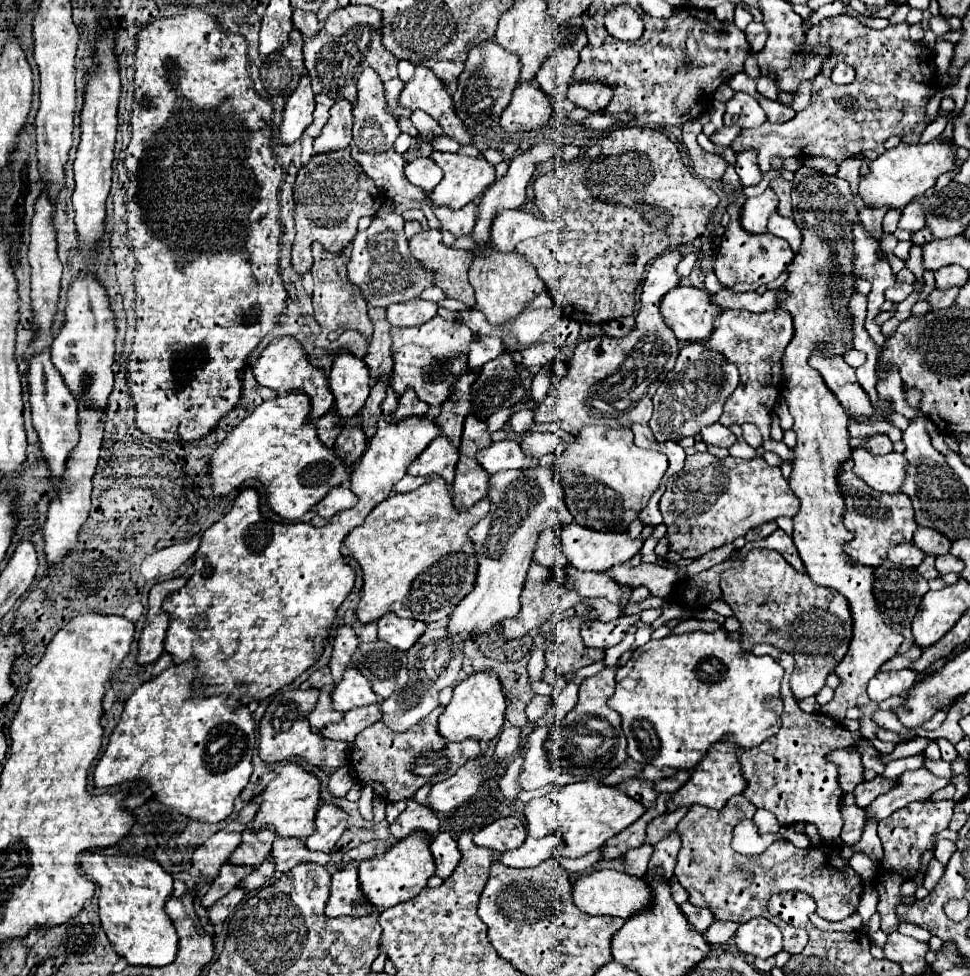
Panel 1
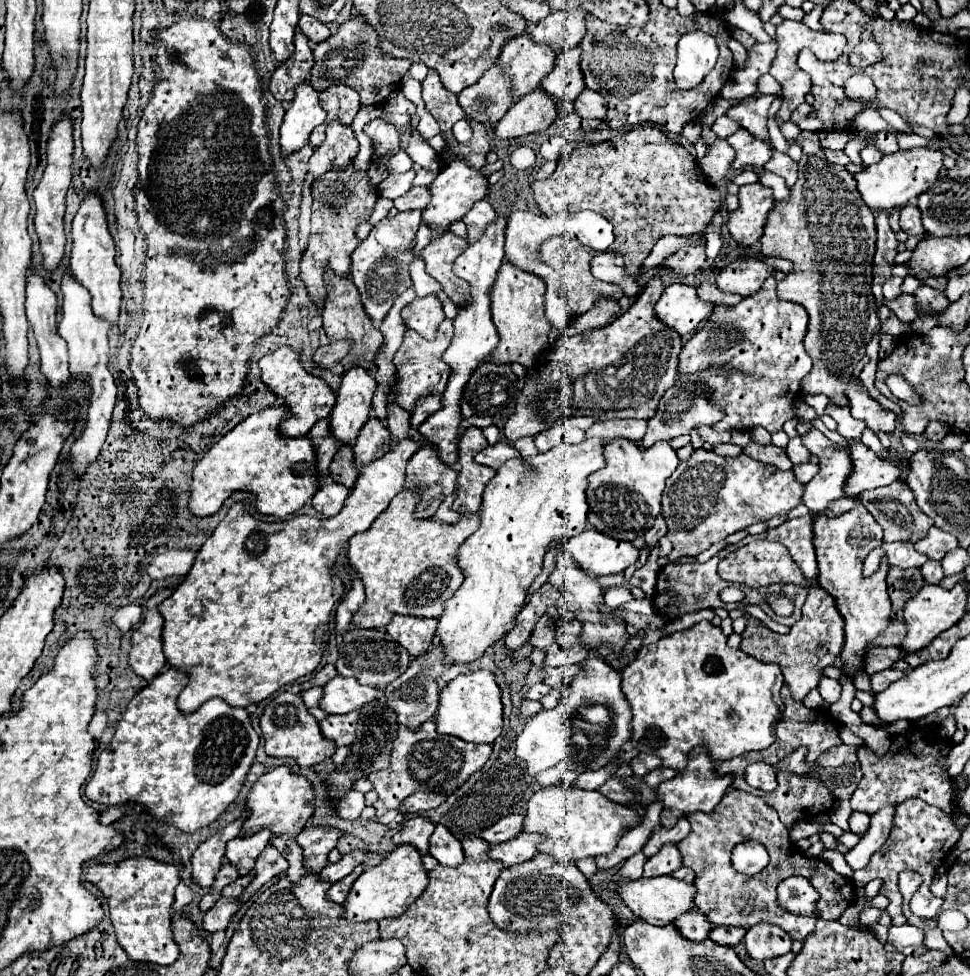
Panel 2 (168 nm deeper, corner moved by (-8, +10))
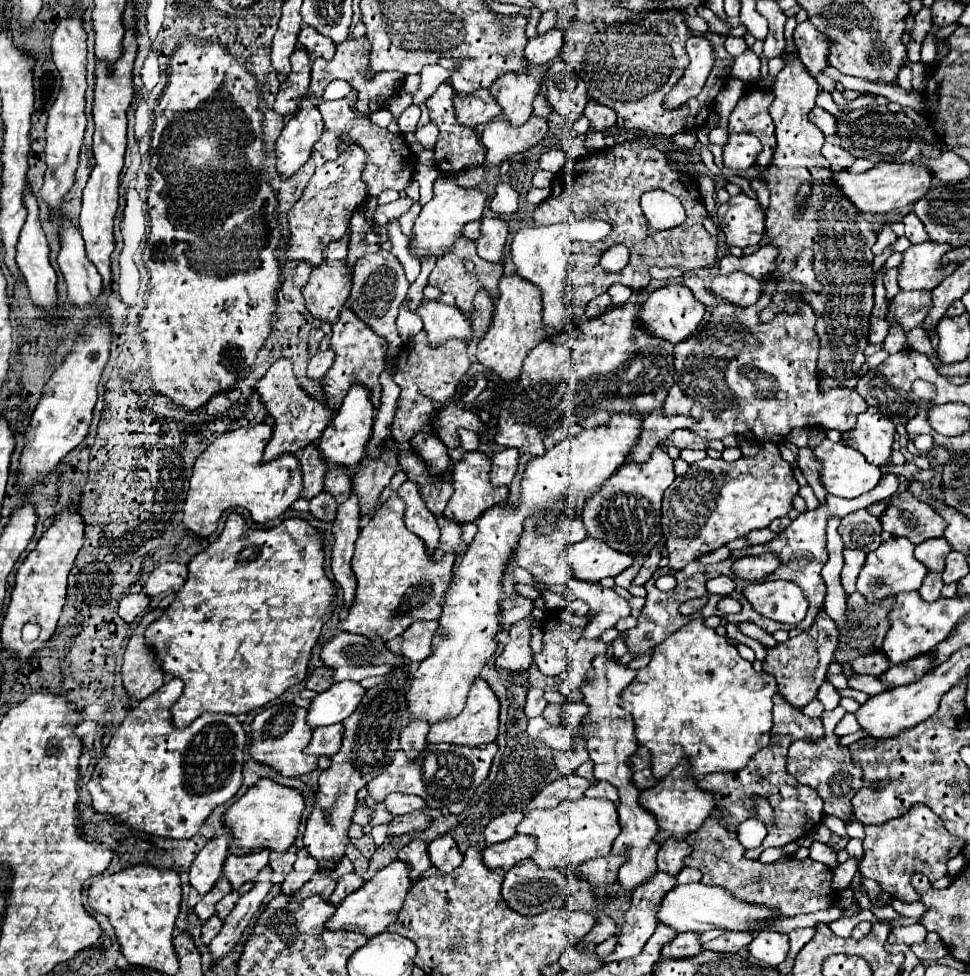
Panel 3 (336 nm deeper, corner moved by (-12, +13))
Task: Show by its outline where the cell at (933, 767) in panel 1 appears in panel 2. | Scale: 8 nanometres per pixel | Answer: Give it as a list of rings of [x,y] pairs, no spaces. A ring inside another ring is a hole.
[[[864,706],[859,714],[865,723],[868,723],[870,725],[875,725],[878,727],[887,727],[888,726],[887,723],[880,721],[880,719],[878,719],[878,717],[876,717],[876,713],[874,713],[874,709],[872,709],[871,707]]]

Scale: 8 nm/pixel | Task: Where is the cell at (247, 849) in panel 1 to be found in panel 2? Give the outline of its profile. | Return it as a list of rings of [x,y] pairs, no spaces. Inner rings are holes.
[[[262,829],[250,837],[236,837],[226,845],[226,859],[230,865],[238,869],[240,877],[244,877],[250,873],[256,857],[264,851],[268,841],[270,841],[268,829]]]

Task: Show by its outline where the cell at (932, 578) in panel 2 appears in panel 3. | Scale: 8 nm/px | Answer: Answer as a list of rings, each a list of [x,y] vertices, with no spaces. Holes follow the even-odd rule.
[[[928,572],[922,586],[920,586],[920,596],[926,600],[926,602],[934,602],[940,598],[940,592],[942,592],[942,572]]]

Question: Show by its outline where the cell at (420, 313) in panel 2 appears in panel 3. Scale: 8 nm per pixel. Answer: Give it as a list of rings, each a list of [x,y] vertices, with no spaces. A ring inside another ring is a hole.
[[[422,300],[422,304],[416,308],[416,314],[424,322],[430,346],[438,346],[448,338],[460,338],[466,342],[472,338],[470,322],[456,306],[446,306],[436,300]]]

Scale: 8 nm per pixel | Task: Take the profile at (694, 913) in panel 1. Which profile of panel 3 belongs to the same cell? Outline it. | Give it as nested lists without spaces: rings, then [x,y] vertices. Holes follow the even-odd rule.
[[[678,934],[670,944],[662,948],[662,958],[688,958],[702,950],[700,934]]]

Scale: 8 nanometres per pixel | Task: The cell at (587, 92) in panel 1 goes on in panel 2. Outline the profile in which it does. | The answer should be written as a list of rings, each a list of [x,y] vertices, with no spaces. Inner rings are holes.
[[[584,89],[576,101],[576,113],[582,119],[606,119],[606,101],[600,93]]]

